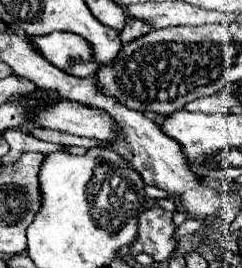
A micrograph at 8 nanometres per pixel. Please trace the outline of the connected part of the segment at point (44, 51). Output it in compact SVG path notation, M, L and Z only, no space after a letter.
M52 32L48 36L30 38L32 48L38 50L50 64L72 76L92 76L98 66L92 62L92 54L88 50L88 42L78 34L70 32Z

